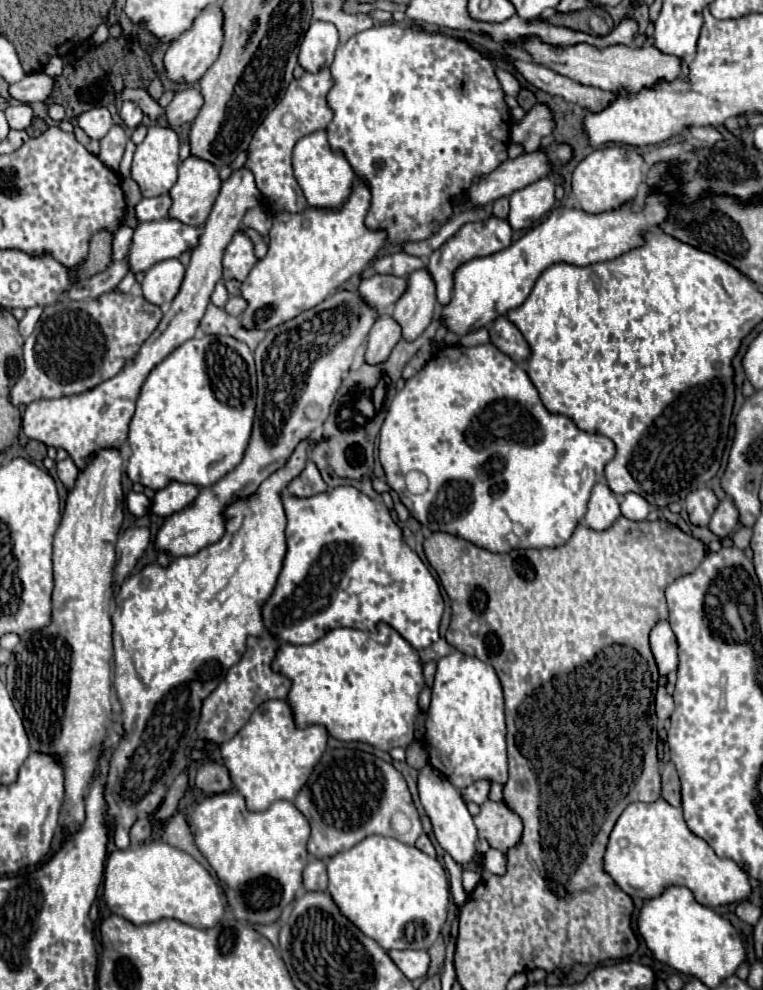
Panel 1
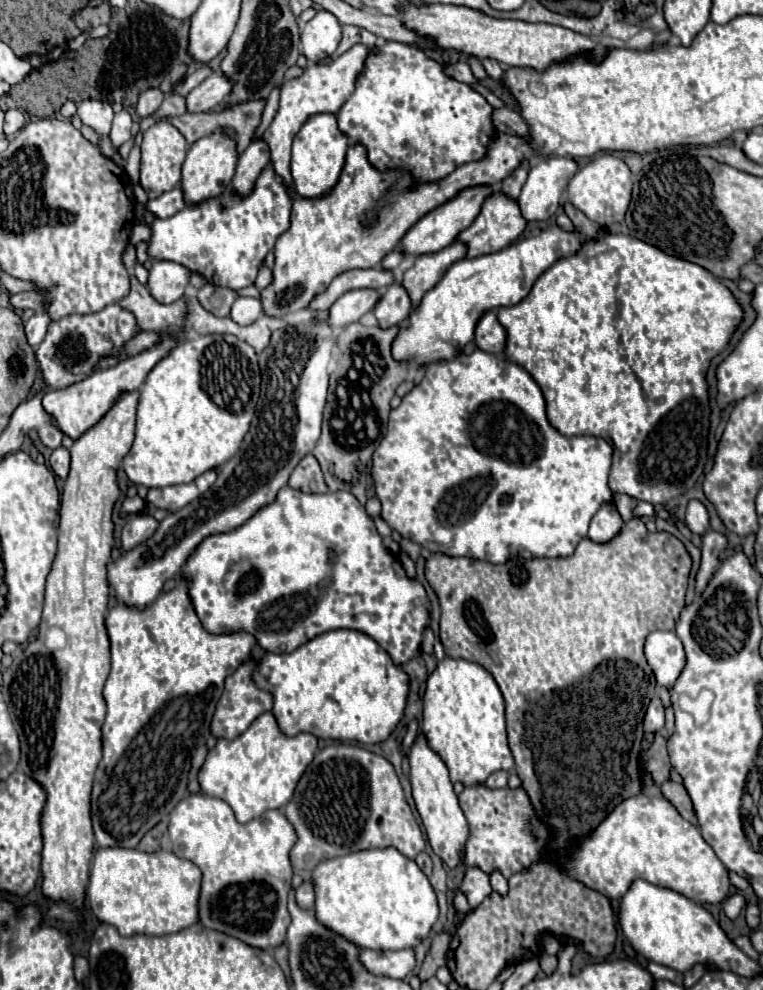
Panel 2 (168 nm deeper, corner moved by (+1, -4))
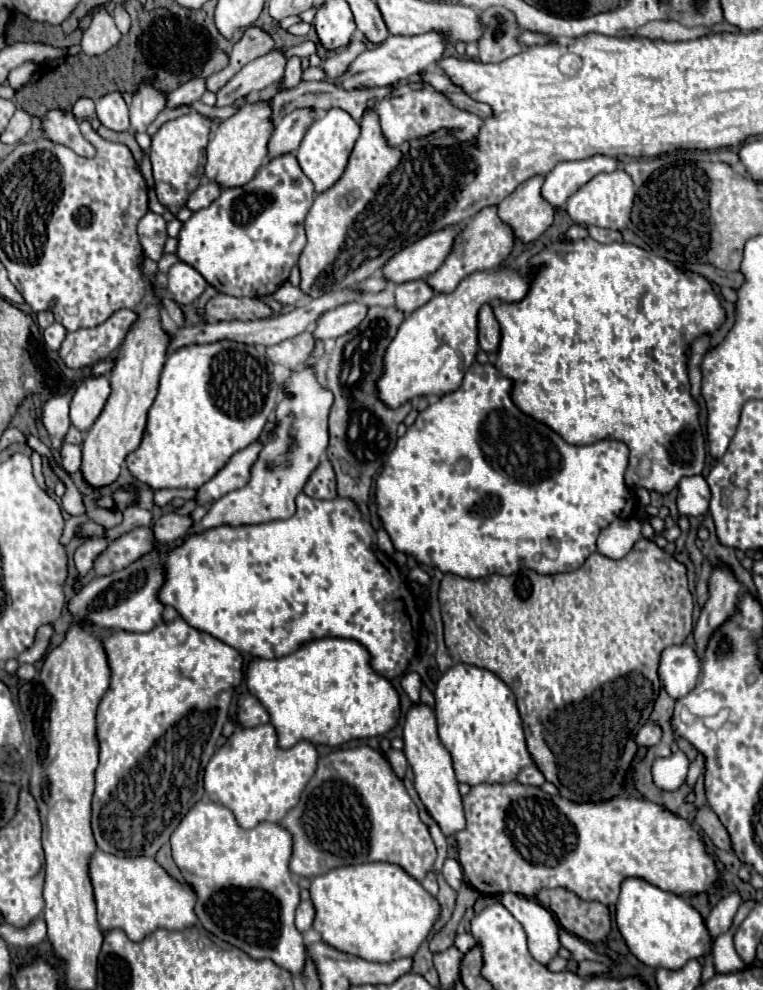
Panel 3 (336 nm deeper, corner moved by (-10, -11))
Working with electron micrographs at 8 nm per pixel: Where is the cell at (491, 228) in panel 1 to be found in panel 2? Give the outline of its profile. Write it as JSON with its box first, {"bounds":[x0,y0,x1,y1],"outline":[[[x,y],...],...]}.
{"bounds":[459,189,527,257],"outline":[[[495,189],[485,199],[485,203],[481,207],[481,213],[475,217],[473,225],[467,227],[465,231],[461,231],[459,241],[467,243],[467,247],[469,247],[467,257],[479,257],[479,255],[487,255],[487,253],[501,251],[503,247],[511,245],[523,233],[525,225],[527,225],[527,219],[521,215],[519,203],[515,199],[509,199],[501,189]]]}

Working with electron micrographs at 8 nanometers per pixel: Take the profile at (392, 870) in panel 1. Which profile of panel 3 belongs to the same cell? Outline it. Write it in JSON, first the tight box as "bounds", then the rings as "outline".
{"bounds":[310,862,440,962],"outline":[[[388,862],[340,866],[316,876],[310,898],[316,908],[314,930],[322,934],[322,940],[340,952],[372,962],[414,956],[440,918],[438,900],[404,868]]]}

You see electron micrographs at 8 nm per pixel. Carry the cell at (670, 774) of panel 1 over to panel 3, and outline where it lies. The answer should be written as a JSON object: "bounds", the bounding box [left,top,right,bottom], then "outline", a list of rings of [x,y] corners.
{"bounds":[694,806,732,852],"outline":[[[708,806],[698,808],[698,812],[696,812],[696,816],[694,816],[694,822],[702,828],[704,836],[706,836],[716,848],[722,848],[722,850],[728,850],[728,852],[732,850],[726,828],[722,826],[722,822],[718,820],[718,816],[716,816]]]}

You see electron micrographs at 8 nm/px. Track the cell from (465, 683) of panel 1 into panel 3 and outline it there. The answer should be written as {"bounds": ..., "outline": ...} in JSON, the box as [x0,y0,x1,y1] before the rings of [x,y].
{"bounds":[434,664,532,786],"outline":[[[456,664],[438,680],[434,698],[438,700],[438,710],[434,708],[438,714],[438,736],[452,754],[458,782],[470,786],[508,784],[524,766],[532,764],[516,698],[496,674],[478,666]]]}

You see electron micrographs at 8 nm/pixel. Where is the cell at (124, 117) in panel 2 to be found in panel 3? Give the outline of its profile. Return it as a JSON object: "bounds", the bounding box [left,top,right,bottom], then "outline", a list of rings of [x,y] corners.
{"bounds":[130,84,166,132],"outline":[[[142,84],[130,104],[130,132],[146,132],[148,124],[166,108],[166,94],[150,84]]]}

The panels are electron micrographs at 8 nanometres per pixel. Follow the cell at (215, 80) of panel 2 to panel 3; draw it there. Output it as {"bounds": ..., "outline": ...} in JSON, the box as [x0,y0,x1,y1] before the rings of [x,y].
{"bounds":[216,52,286,106],"outline":[[[268,52],[246,64],[216,92],[216,106],[232,106],[236,100],[278,82],[284,74],[284,64],[286,58],[280,52]]]}

